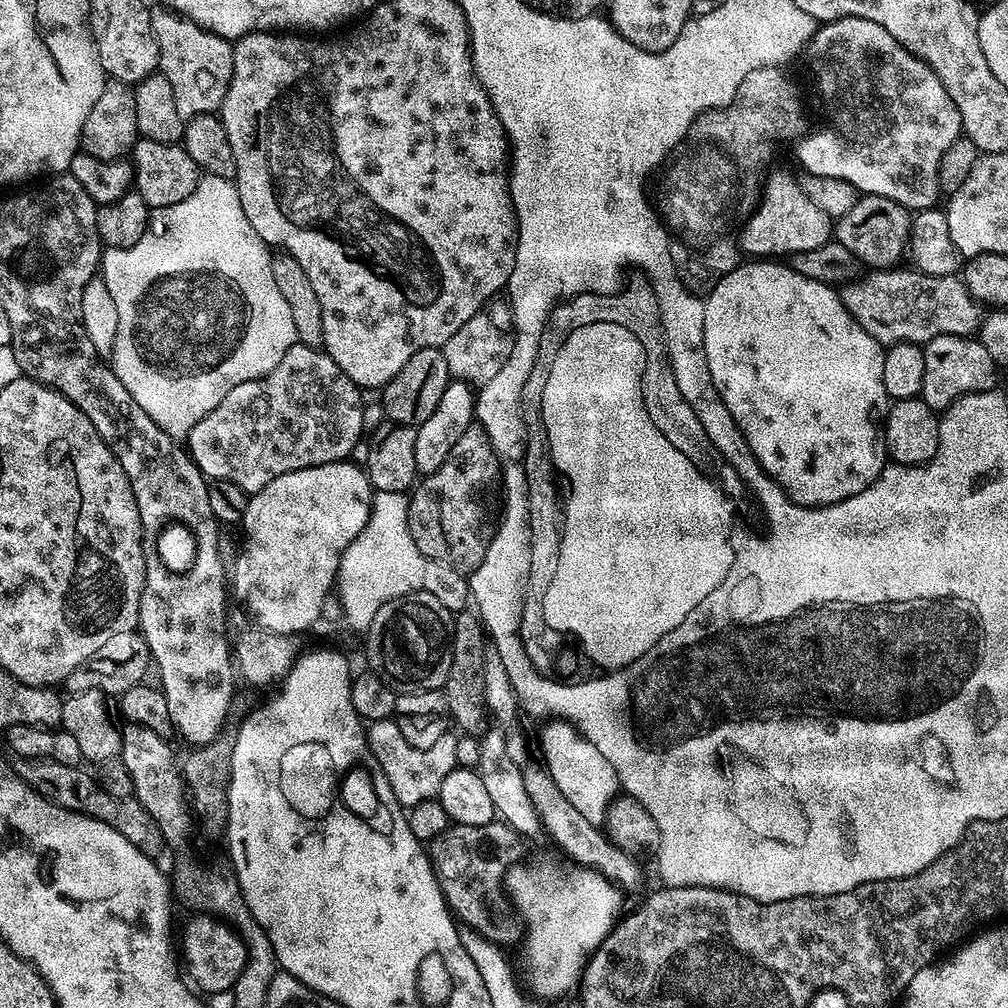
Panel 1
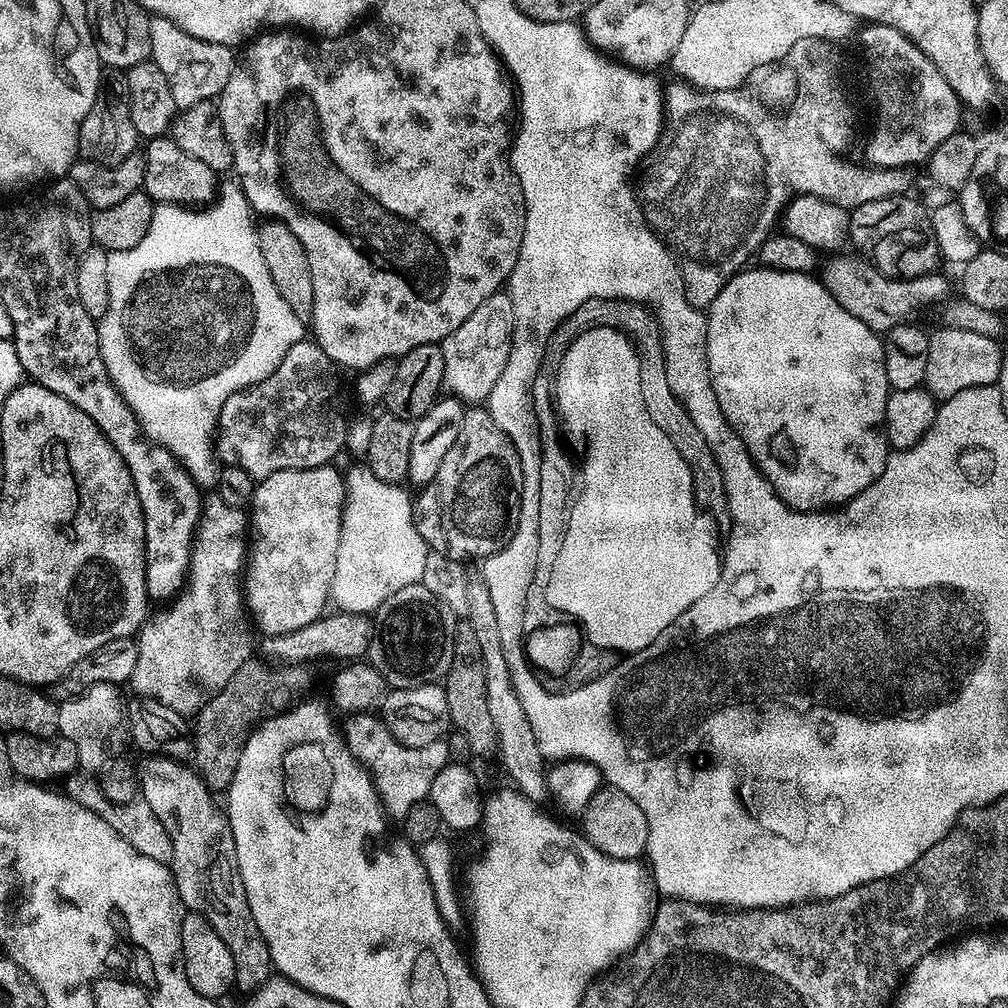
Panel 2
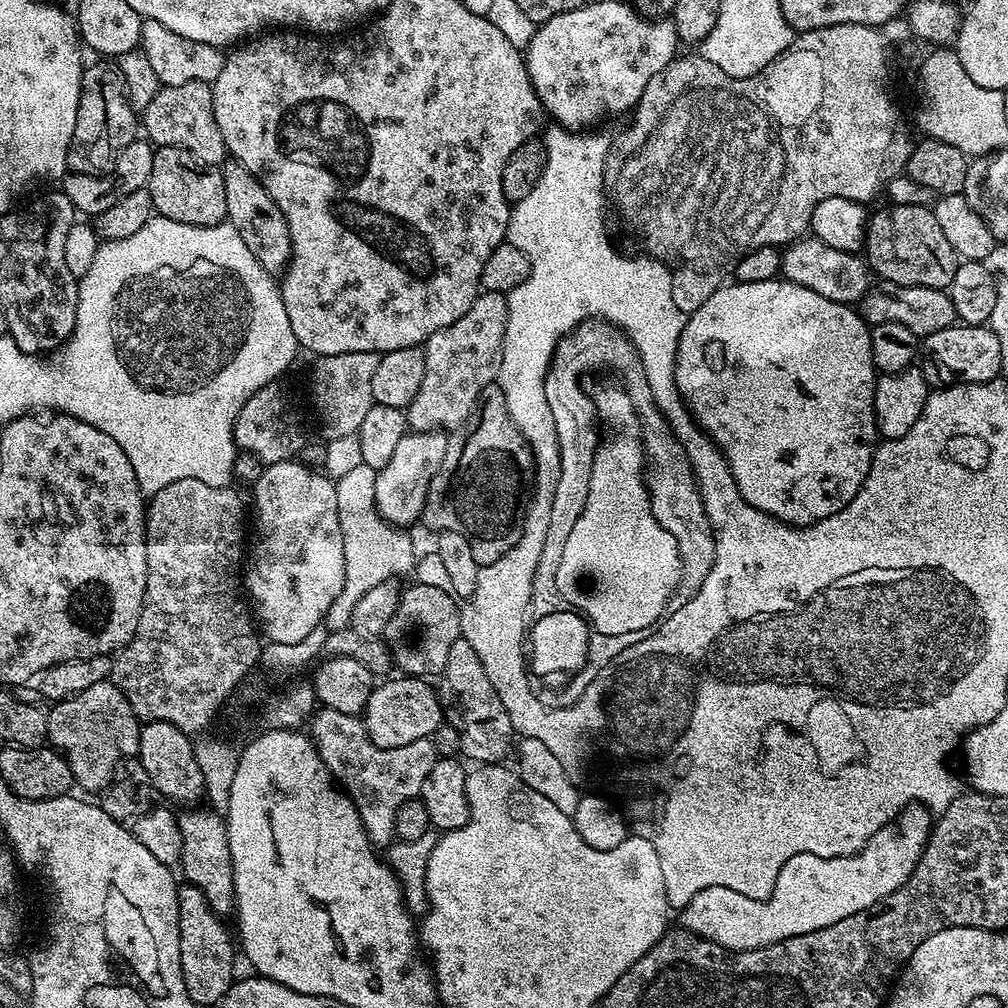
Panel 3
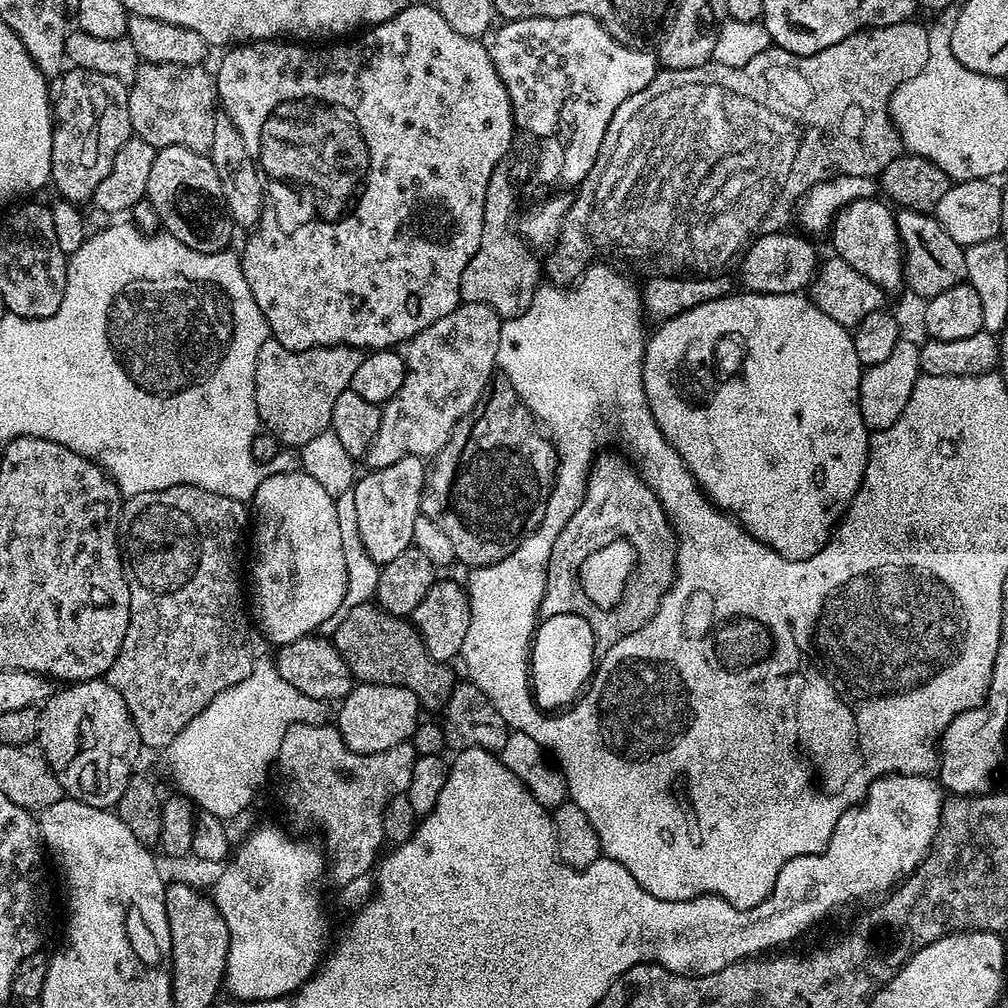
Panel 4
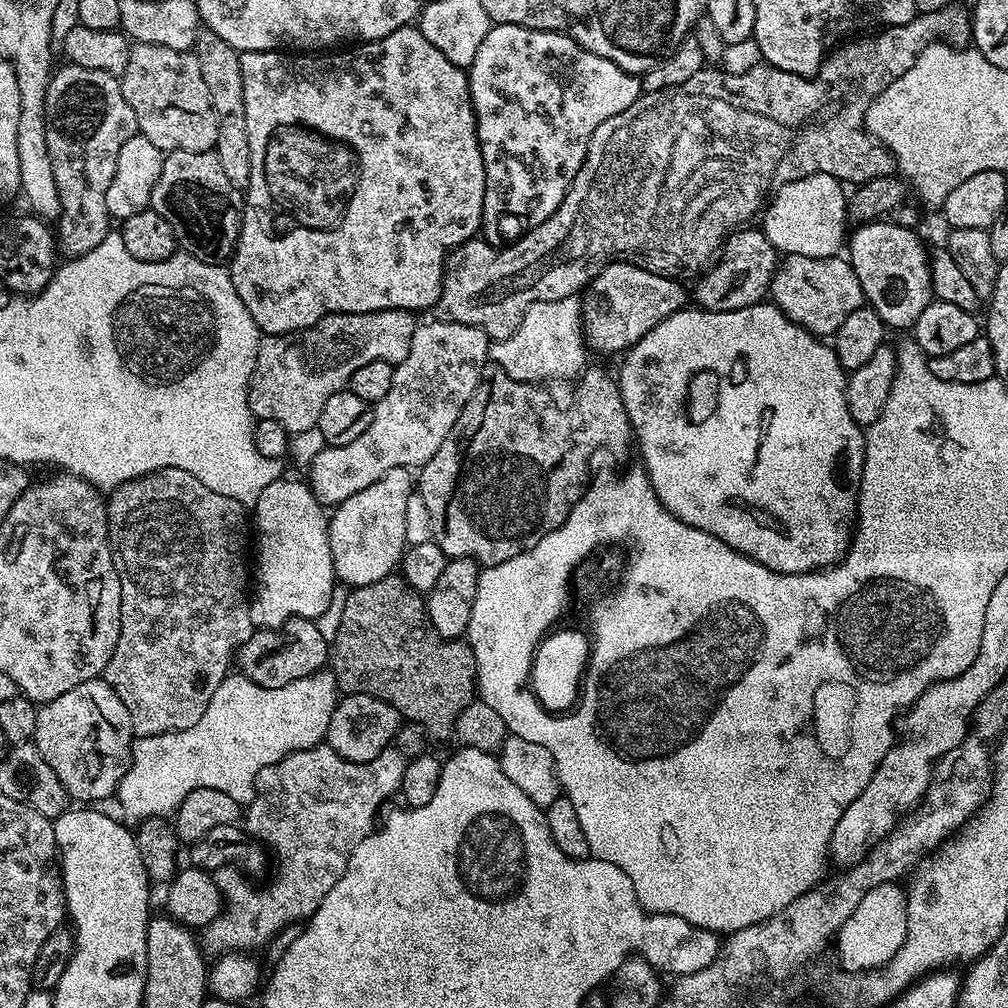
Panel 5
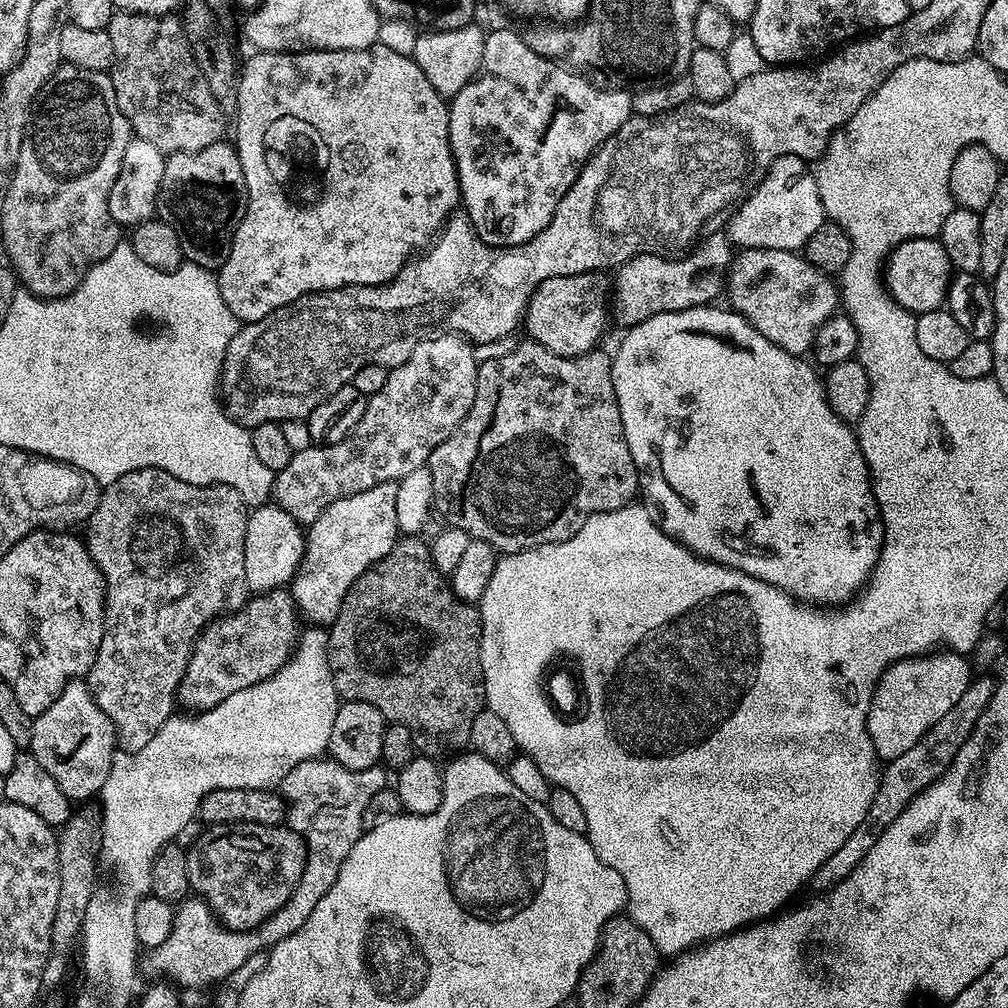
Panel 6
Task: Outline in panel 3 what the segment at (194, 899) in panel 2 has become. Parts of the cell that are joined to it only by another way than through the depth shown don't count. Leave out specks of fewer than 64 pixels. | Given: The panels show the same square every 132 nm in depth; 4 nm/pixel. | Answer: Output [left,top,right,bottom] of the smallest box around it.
[178,810,236,918]

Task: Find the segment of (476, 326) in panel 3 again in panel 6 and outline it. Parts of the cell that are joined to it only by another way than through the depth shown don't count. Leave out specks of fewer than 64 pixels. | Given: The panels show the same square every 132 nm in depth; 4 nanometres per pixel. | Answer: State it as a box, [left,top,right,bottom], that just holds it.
[271,332,478,526]

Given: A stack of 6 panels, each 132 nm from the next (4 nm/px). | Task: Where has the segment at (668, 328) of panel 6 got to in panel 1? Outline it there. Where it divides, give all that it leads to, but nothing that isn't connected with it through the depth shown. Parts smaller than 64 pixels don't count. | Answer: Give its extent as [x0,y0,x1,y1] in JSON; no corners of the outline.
[703,262,890,510]

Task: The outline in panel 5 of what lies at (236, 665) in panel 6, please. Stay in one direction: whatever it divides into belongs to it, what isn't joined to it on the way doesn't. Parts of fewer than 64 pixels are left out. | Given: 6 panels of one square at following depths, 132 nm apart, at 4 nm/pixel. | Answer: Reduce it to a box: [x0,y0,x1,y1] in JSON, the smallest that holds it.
[238,620,330,688]

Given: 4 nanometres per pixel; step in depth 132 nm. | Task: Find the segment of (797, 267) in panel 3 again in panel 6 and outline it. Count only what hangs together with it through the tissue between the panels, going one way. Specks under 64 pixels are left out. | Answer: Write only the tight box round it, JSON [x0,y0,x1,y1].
[614,231,734,329]

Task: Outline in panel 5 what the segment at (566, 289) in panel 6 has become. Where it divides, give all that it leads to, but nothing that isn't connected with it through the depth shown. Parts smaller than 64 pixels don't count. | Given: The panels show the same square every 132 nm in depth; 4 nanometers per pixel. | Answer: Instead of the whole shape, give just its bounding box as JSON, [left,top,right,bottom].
[582,260,690,353]

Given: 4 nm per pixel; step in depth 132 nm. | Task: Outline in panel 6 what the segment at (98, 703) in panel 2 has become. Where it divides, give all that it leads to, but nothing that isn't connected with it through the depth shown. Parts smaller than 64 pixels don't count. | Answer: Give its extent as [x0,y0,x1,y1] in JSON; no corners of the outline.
[30,679,117,802]

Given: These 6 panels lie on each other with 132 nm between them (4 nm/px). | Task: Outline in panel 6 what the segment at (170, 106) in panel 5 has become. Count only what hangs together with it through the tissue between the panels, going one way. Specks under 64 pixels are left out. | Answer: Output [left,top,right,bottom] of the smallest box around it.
[106,10,225,154]

